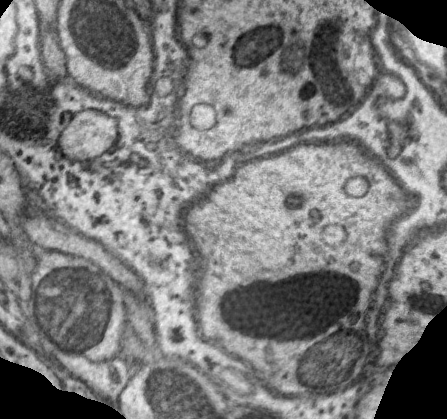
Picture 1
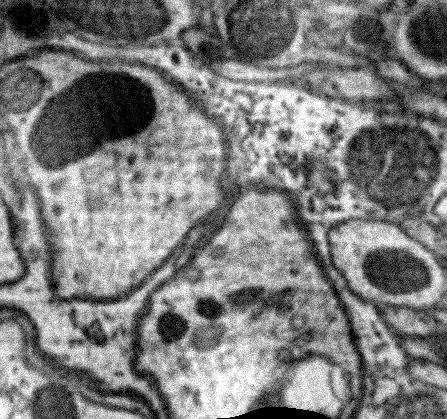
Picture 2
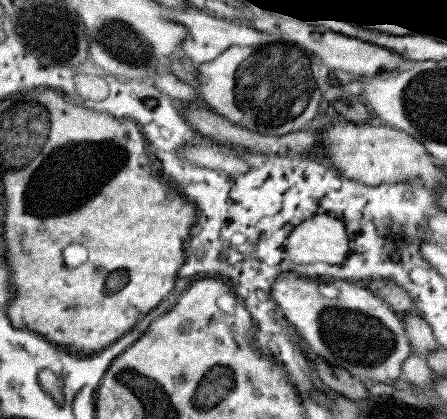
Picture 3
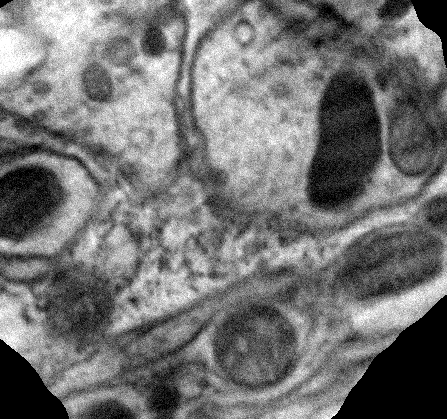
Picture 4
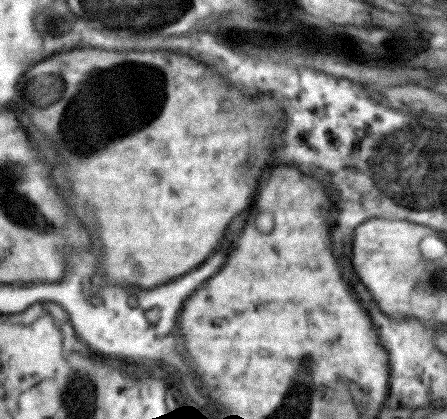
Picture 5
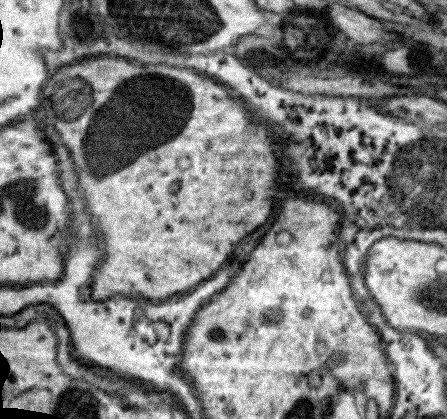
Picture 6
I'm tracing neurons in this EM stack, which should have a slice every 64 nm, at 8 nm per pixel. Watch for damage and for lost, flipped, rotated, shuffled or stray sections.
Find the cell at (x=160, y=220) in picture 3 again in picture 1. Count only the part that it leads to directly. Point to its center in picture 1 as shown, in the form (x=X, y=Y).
(x=321, y=208)

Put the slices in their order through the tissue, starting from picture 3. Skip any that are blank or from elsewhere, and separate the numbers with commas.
3, 1, 4, 2, 6, 5

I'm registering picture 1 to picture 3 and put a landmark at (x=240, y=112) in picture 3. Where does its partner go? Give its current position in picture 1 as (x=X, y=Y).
(x=109, y=297)

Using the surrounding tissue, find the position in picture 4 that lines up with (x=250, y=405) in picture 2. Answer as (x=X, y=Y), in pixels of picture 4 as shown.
(x=36, y=19)

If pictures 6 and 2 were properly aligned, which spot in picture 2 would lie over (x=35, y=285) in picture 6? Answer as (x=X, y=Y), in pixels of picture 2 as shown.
(x=2, y=286)

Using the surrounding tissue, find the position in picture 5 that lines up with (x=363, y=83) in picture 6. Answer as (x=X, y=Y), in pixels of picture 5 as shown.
(x=338, y=63)

